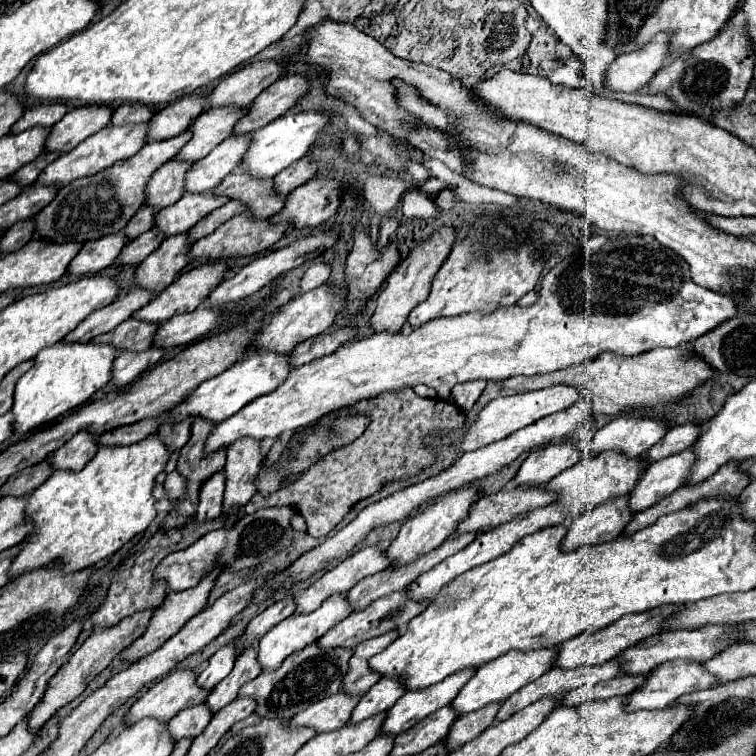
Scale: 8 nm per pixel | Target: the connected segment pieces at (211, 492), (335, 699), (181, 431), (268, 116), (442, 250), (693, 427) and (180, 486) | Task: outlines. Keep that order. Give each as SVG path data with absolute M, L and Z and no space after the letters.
M218 472L212 478L208 478L200 490L200 504L194 516L196 522L218 518L222 508L222 494L224 494L224 474Z
M338 690L338 694L328 696L320 700L318 704L312 704L302 714L296 714L290 724L292 726L308 726L316 732L330 732L338 730L344 724L348 724L350 714L360 698L350 698L346 690Z
M190 420L180 422L180 424L164 424L160 428L158 434L162 434L162 442L166 442L166 446L170 446L170 452L182 450L186 446L186 442L190 440Z
M302 74L280 78L254 100L252 110L236 124L234 132L248 134L284 116L290 108L296 106L296 102L308 92L308 88L310 88L308 78Z
M444 226L440 230L436 230L436 234L416 246L398 266L396 270L388 276L388 280L384 282L384 288L380 290L378 294L378 300L376 300L376 310L370 318L370 328L372 332L400 332L404 322L408 320L408 314L428 296L428 290L430 290L430 284L432 284L432 278L436 276L436 272L440 270L444 258L448 258L450 254L450 248L454 244L454 238L456 238L456 230L450 228L450 226Z
M688 422L688 424L680 424L680 426L674 426L666 432L666 436L648 450L648 454L644 456L646 462L656 462L656 460L662 460L666 456L672 456L672 454L678 454L686 448L690 448L700 436L700 424L696 422Z
M170 472L164 480L164 492L166 492L166 498L170 502L174 500L180 500L186 492L186 480L178 474L178 472Z

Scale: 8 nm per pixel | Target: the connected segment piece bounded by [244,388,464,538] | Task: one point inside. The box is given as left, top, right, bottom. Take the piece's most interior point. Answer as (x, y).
(391, 448)

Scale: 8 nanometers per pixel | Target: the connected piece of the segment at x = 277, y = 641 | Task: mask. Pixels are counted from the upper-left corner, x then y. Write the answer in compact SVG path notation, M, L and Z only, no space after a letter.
M342 592L342 594L326 598L326 602L318 610L314 610L310 614L292 614L290 618L278 622L258 642L258 662L262 664L262 670L264 672L272 672L274 668L278 668L282 664L282 660L286 656L290 656L292 652L302 650L302 648L314 644L322 634L326 634L332 626L336 626L338 622L348 618L348 614L352 614L352 612L354 612L354 606L350 606L348 594Z

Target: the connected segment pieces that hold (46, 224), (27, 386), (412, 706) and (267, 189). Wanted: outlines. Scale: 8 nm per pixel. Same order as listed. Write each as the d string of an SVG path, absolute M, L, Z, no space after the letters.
M190 130L168 140L148 142L138 154L126 160L118 160L110 168L104 168L92 176L84 176L66 184L58 192L58 196L46 206L46 210L34 216L36 236L52 242L68 242L68 240L88 242L88 240L124 230L130 218L144 206L146 202L144 190L152 174L162 164L172 160L182 150L182 146L186 146L188 140L190 140Z
M56 342L44 348L34 358L34 366L18 380L14 392L12 412L16 416L14 432L26 434L36 426L48 424L58 416L84 404L94 392L98 392L112 378L112 362L118 350L112 344L92 344L92 342Z
M462 670L462 674L454 674L454 678L444 678L438 686L430 686L430 690L406 690L406 694L388 710L386 722L382 724L384 734L400 734L412 728L416 722L424 720L438 708L450 704L454 694L462 690L462 686L472 678L474 670Z
M240 168L228 174L214 190L216 194L224 194L232 200L242 200L248 204L248 210L258 214L260 218L274 216L282 210L286 198L274 194L274 180L272 178L250 178Z

